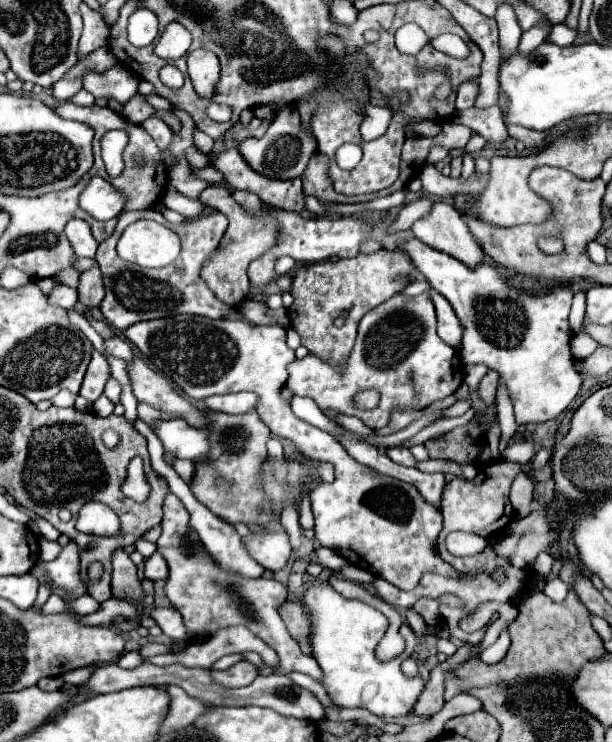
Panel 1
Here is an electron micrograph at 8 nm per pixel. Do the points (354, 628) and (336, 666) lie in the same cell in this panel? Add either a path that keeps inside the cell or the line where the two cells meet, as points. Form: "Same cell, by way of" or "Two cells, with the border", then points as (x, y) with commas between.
Same cell, by way of (346, 647)

